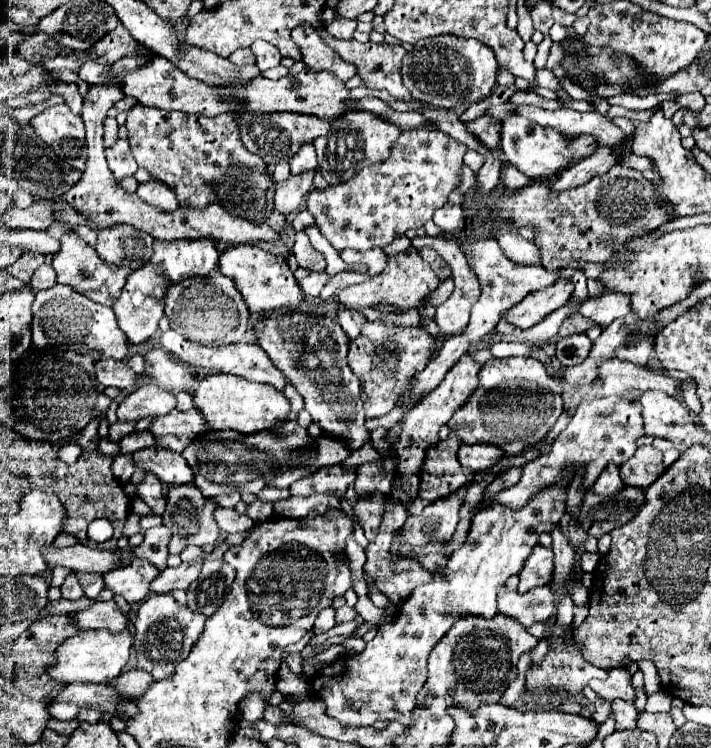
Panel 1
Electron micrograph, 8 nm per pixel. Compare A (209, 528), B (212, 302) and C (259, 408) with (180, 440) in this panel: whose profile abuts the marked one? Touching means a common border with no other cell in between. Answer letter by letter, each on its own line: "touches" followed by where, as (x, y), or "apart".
A: apart
B: apart
C: touches (202, 417)

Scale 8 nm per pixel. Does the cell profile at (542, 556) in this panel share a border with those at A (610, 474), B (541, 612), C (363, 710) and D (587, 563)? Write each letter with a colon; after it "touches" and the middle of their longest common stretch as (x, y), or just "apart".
A: apart
B: touches (533, 588)
C: touches (527, 559)
D: apart

